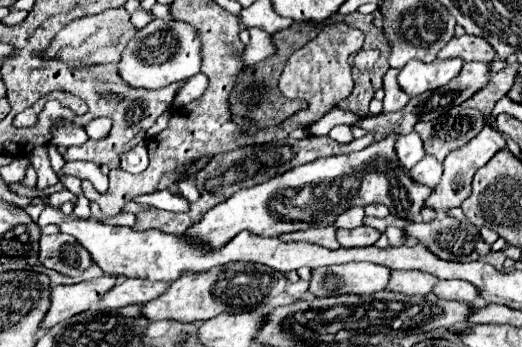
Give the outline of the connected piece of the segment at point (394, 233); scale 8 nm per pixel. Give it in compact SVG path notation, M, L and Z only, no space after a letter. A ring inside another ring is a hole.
M388 228L388 230L386 230L386 236L388 236L390 246L402 246L402 244L406 244L406 242L410 240L410 238L406 238L406 236L402 234L400 228Z

